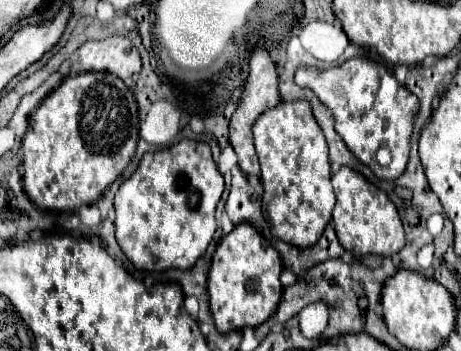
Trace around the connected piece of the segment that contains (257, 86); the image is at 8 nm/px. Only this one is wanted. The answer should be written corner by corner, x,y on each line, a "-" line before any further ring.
257,48
253,52
253,56
251,56
251,62
249,62
249,78
245,82
245,90
243,90
241,102
239,102
235,114
231,116
231,122
229,122
229,140
231,140
231,146
235,148
235,152
239,156
241,170
249,178
257,178
259,176
259,160
257,160
257,152
255,152
255,146
253,146
251,126
257,120
259,114
263,114
269,108
275,108
279,102
281,102
281,96
279,96
279,76
277,76
275,62
271,60
271,56
269,56
267,50

